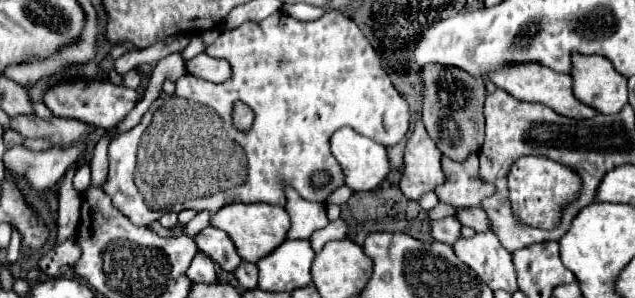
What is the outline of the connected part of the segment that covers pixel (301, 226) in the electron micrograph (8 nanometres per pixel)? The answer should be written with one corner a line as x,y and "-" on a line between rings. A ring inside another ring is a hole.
285,188
285,210
291,218
291,228
287,232
287,238
303,238
307,240
311,232
325,228
329,224
325,204
321,202
309,202
301,198
293,188

